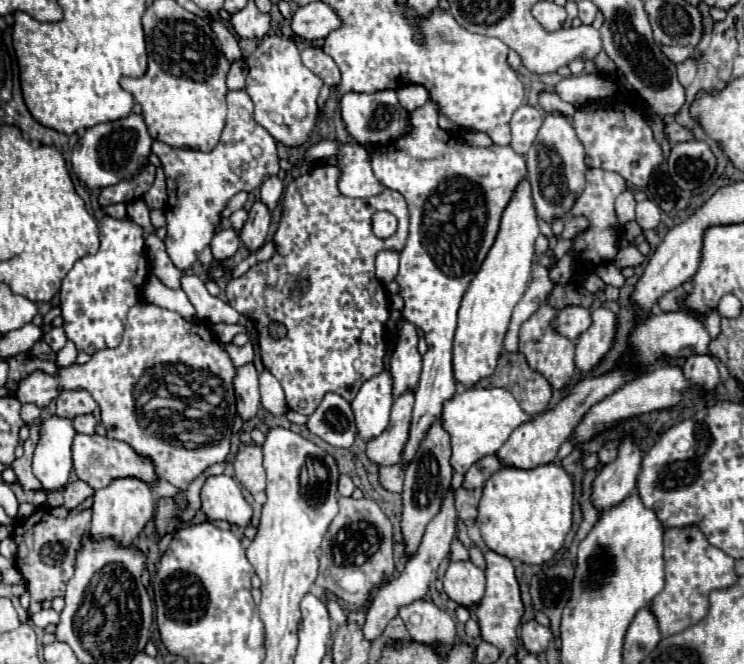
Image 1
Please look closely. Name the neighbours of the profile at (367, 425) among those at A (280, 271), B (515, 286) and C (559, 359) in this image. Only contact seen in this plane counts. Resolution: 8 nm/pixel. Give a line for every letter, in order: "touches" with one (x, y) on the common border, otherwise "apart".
A: touches (364, 382)
B: apart
C: apart

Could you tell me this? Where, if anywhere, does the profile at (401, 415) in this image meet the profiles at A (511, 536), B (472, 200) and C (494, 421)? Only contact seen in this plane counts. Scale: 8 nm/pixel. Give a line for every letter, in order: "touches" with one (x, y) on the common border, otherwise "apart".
A: apart
B: touches (409, 427)
C: apart

